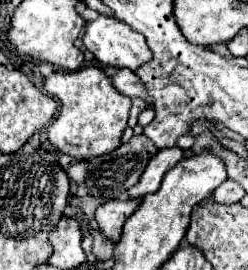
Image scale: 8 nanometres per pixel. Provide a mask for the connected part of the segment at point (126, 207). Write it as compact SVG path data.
M139 198L135 200L107 200L105 204L101 204L95 212L95 220L101 228L101 232L111 238L113 242L117 242L121 238L121 230L125 220L137 210L139 206Z

